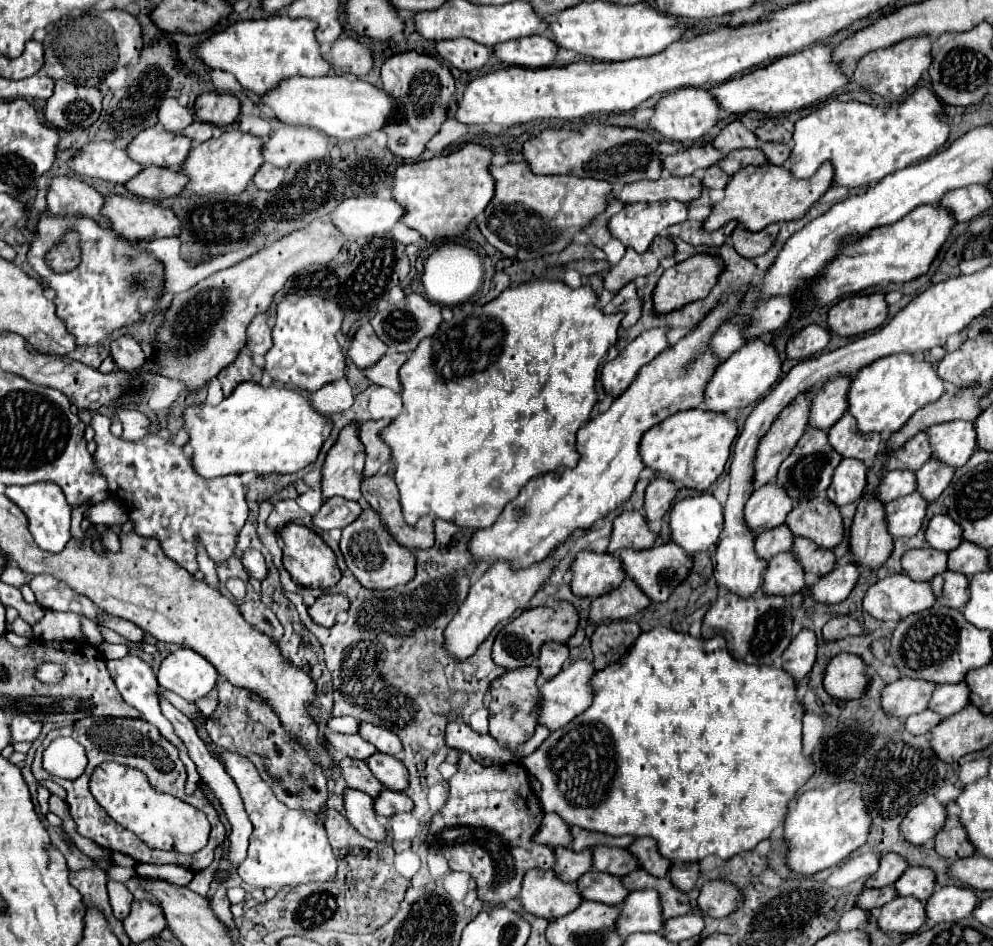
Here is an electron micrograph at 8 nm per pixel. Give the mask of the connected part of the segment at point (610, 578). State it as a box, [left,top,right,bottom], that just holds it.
[571,550,625,598]

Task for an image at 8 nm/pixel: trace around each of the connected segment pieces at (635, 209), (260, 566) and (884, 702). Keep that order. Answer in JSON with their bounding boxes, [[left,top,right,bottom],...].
[[607,200,687,252],[241,550,267,580],[881,678,937,720]]

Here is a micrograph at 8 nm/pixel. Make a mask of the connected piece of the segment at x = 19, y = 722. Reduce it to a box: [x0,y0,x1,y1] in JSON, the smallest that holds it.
[11,716,41,742]

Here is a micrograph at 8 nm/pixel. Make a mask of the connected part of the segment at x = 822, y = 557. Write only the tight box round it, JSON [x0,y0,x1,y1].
[793,536,835,578]

